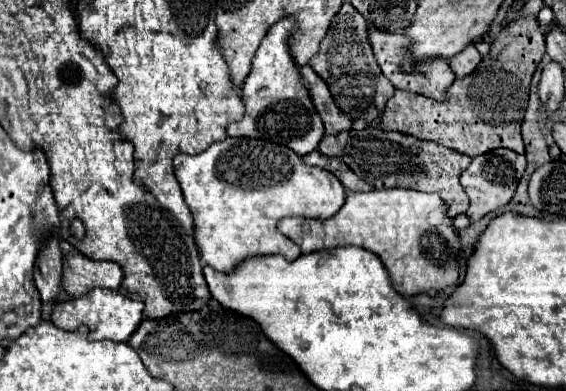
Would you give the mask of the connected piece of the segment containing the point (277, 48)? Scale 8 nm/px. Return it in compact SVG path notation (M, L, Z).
M294 17L280 19L268 29L268 35L260 43L256 57L252 61L252 71L242 83L242 95L246 113L242 121L228 125L230 137L256 137L256 139L270 139L272 143L282 143L290 147L298 155L312 153L318 149L318 143L324 137L324 123L312 103L310 91L302 81L300 67L294 63L290 51L290 39L298 31Z

